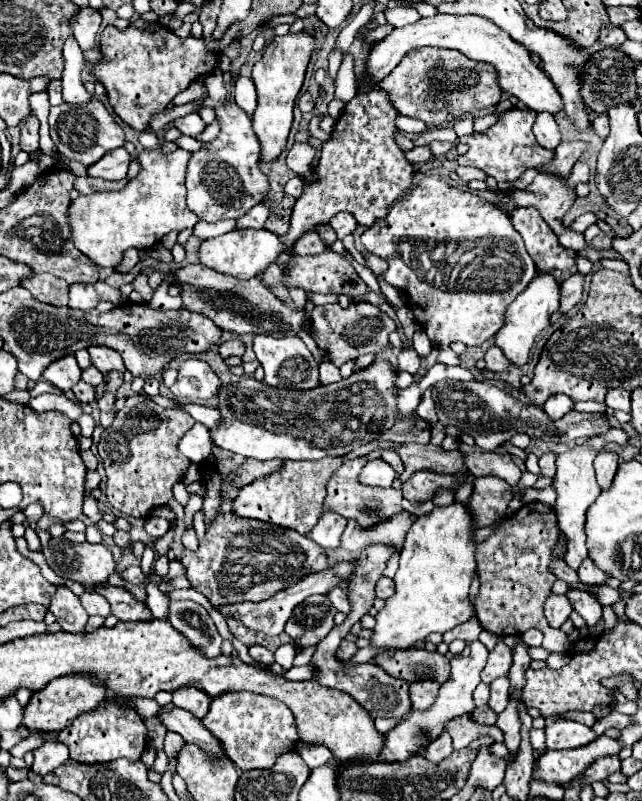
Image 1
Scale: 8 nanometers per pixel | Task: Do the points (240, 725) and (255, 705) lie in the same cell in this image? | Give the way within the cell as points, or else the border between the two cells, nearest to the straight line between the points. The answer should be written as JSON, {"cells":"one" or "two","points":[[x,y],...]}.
{"cells":"one","points":[[235,720]]}

